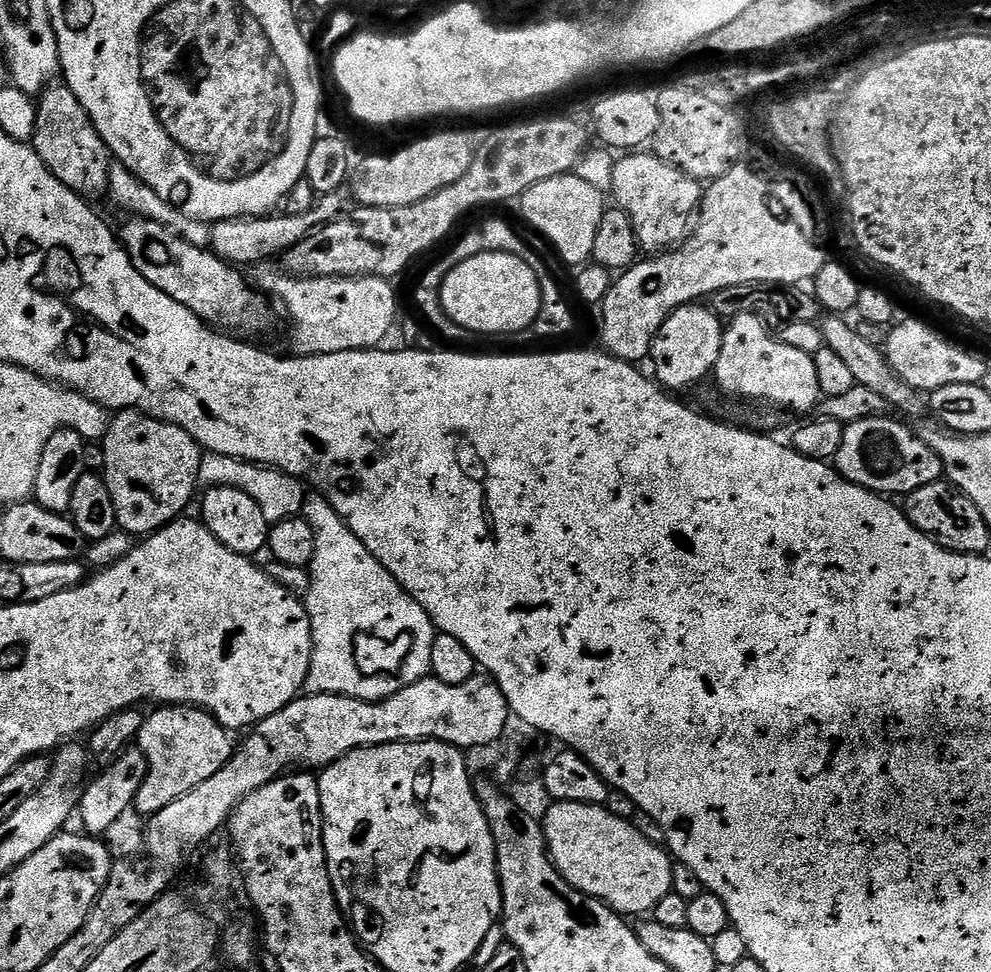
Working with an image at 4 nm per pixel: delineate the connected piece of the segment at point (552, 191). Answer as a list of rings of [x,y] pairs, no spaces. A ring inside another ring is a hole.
[[[575,174],[550,178],[546,182],[538,182],[529,192],[524,193],[518,201],[518,207],[524,211],[524,216],[556,247],[556,252],[568,264],[584,266],[592,260],[594,237],[598,235],[598,222],[602,222],[602,214],[606,211],[605,193],[595,189],[588,182]]]

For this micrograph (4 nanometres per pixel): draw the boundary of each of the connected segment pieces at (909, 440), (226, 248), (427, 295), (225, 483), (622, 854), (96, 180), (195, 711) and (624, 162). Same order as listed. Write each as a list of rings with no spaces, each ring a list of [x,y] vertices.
[[[888,414],[871,416],[847,425],[834,461],[836,471],[850,483],[877,494],[907,494],[927,484],[937,483],[944,476],[944,467],[934,450],[926,446],[919,434],[911,432],[903,419],[891,420],[890,417]]]
[[[339,193],[321,195],[310,211],[304,214],[274,214],[267,217],[253,217],[243,220],[218,220],[210,228],[210,250],[233,266],[258,264],[274,256],[285,255],[315,228],[336,219],[343,213]]]
[[[484,220],[477,228],[470,229],[453,246],[452,252],[446,253],[433,268],[426,269],[424,277],[420,280],[420,285],[416,288],[416,304],[420,307],[421,314],[432,323],[432,326],[430,325],[431,331],[437,337],[445,336],[448,340],[465,339],[464,328],[452,323],[452,320],[446,314],[446,310],[440,306],[440,287],[446,278],[446,274],[450,274],[450,270],[454,270],[454,266],[458,266],[483,252],[509,252],[518,258],[522,258],[522,262],[526,262],[526,266],[530,266],[530,270],[534,270],[540,287],[540,313],[534,325],[534,332],[537,332],[540,336],[568,336],[571,334],[572,312],[568,309],[567,302],[560,300],[560,284],[556,281],[555,274],[548,269],[547,262],[534,249],[528,248],[527,242],[522,237],[516,236],[515,230],[506,221]]]
[[[205,451],[201,455],[200,484],[205,489],[233,488],[234,490],[242,490],[244,494],[250,495],[250,498],[253,498],[258,506],[262,507],[262,512],[269,525],[299,515],[303,511],[306,499],[305,485],[299,477],[288,475],[271,466],[252,464],[247,460],[239,460],[217,452]]]
[[[562,800],[547,806],[548,813],[542,816],[544,841],[548,843],[548,855],[552,863],[570,887],[602,901],[607,908],[613,908],[625,918],[640,915],[643,917],[651,913],[652,908],[658,906],[658,902],[662,902],[668,892],[673,891],[673,857],[664,848],[654,846],[654,842],[646,839],[630,820],[618,818],[610,814],[607,807],[598,804],[579,804]]]
[[[57,82],[39,93],[36,113],[38,122],[31,145],[36,149],[38,158],[42,158],[42,162],[50,170],[50,174],[54,174],[58,182],[62,182],[82,197],[107,197],[110,166],[113,161],[94,122],[86,114],[82,102],[78,102],[76,95],[68,89],[67,84]]]
[[[160,706],[152,711],[156,712],[149,711],[145,715],[144,725],[138,737],[138,747],[144,753],[148,767],[145,770],[144,781],[136,791],[134,808],[135,811],[140,811],[144,818],[155,816],[158,810],[182,798],[182,794],[190,794],[190,790],[194,790],[194,786],[202,786],[206,778],[214,778],[214,774],[218,774],[218,770],[226,766],[226,762],[232,757],[234,751],[234,743],[232,744],[231,738],[228,737],[231,736],[229,729],[223,728],[215,716],[205,712],[203,708]]]
[[[640,150],[635,154],[624,154],[621,155],[624,157],[620,156],[615,161],[611,193],[616,194],[615,203],[630,218],[641,249],[648,254],[659,254],[682,245],[689,237],[690,225],[693,223],[701,203],[702,184],[690,174],[662,162],[655,154],[648,153],[647,156],[646,153],[647,151]]]

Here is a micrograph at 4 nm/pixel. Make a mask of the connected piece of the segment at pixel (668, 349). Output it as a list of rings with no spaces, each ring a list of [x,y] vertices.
[[[697,302],[674,310],[653,340],[650,363],[656,371],[654,379],[669,393],[680,394],[683,388],[692,388],[715,373],[725,325],[722,320],[720,324],[721,317],[711,307],[704,306]]]

